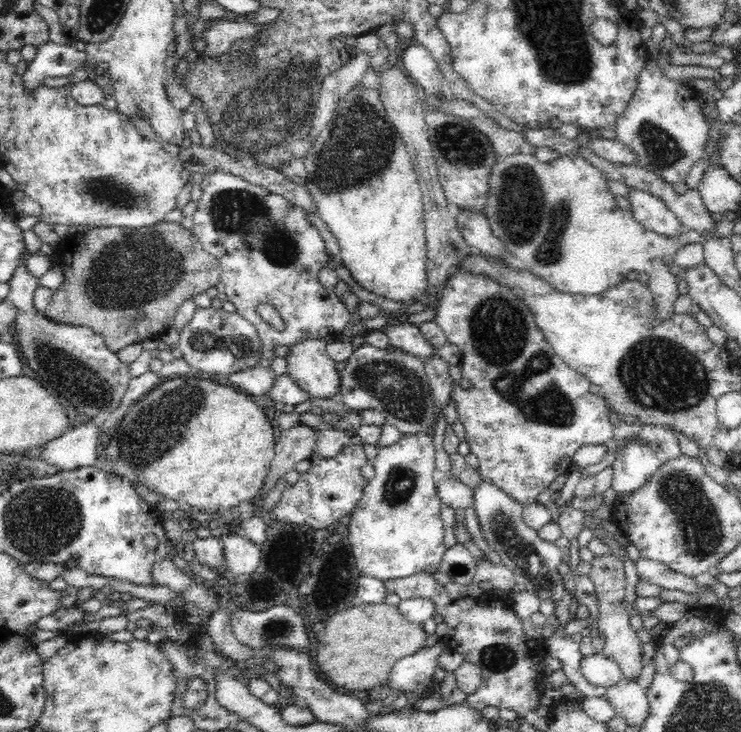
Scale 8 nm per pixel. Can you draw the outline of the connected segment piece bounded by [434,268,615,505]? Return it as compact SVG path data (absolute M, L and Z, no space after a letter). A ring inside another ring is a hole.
M456 268L441 288L437 304L438 311L434 321L444 331L447 341L462 350L462 360L459 366L462 369L463 379L468 380L471 384L469 389L464 389L458 383L453 383L451 398L457 404L458 419L464 424L464 429L466 429L466 441L471 453L475 454L481 463L479 473L484 481L491 482L507 495L510 495L516 502L520 502L523 505L536 503L536 496L540 492L548 488L556 480L557 476L570 471L573 466L573 456L577 450L590 444L605 444L613 438L615 426L612 426L612 422L610 422L610 408L608 407L607 399L599 394L590 392L591 382L582 377L582 374L569 368L562 361L562 358L556 354L552 346L546 341L546 338L543 337L543 333L538 329L538 326L535 325L534 314L528 310L522 301L519 301L519 298L516 298L515 294L512 294L511 290L508 290L506 286L500 286L498 281L490 280L490 277L468 273L466 269Z

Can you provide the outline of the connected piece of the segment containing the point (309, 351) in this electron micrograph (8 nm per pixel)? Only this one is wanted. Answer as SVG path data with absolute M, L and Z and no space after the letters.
M307 339L288 345L287 374L310 396L334 400L341 372L328 356L327 344L321 339Z

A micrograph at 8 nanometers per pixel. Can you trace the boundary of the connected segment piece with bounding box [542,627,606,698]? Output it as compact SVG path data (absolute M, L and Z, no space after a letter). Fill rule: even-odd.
M561 627L549 638L542 640L544 656L558 658L563 664L563 671L567 680L575 686L585 697L602 698L606 696L605 686L590 684L580 671L580 662L584 655L575 641L566 637Z

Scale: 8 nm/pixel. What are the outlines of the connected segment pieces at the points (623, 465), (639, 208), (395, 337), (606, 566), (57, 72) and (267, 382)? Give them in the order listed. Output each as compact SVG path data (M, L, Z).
M632 444L624 448L612 464L614 474L611 487L617 495L630 494L632 490L638 490L662 464L655 447Z
M634 188L630 194L632 215L645 229L668 238L678 237L685 230L680 219L666 206L661 198Z
M399 323L382 331L388 336L390 345L403 349L407 354L432 358L437 353L436 349L424 339L418 326Z
M595 555L590 561L592 570L588 574L590 580L596 584L596 592L600 596L600 622L597 622L597 628L600 628L600 635L605 642L602 653L609 659L615 660L622 669L625 678L636 680L642 674L642 644L638 637L638 632L630 626L630 618L624 609L625 593L625 571L622 561L614 555Z
M48 41L37 48L37 53L32 62L27 66L22 75L22 85L27 92L36 90L46 78L60 78L69 76L80 67L87 67L94 59L86 51L78 52L70 44L57 45Z
M253 367L226 375L226 380L233 389L254 397L266 394L277 379L269 368Z

